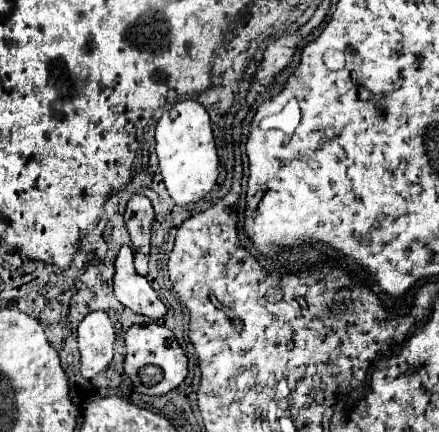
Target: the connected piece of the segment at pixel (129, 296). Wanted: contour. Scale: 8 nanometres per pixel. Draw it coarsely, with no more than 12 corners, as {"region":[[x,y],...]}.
{"region":[[133,251],[115,259],[113,293],[149,319],[167,313],[149,281],[135,271]]}

